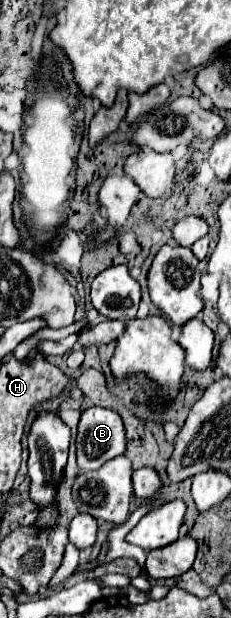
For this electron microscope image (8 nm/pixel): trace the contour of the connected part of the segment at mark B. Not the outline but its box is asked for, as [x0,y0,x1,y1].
[76,407,126,471]

